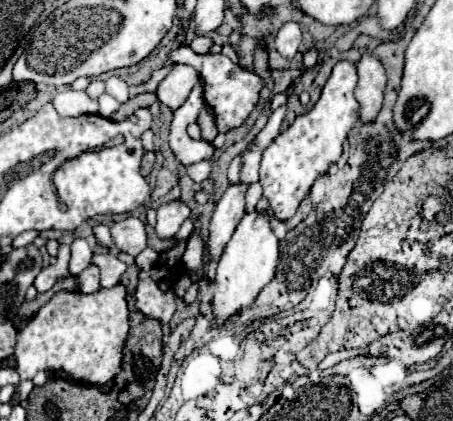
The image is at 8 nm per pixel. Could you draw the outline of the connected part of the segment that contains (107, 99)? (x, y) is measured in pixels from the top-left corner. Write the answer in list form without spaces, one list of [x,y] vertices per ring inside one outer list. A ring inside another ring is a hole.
[[[102,94],[102,96],[98,98],[98,104],[100,104],[98,114],[100,114],[100,116],[104,116],[104,118],[108,118],[112,112],[116,112],[116,110],[120,108],[120,102],[118,102],[118,100],[114,100],[114,98],[112,98],[112,96],[108,96],[108,94]]]

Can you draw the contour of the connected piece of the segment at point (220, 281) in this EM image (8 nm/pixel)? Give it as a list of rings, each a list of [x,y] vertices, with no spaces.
[[[258,212],[246,214],[240,220],[232,240],[228,242],[218,262],[218,270],[214,278],[214,298],[212,298],[212,310],[218,326],[222,326],[230,316],[238,314],[242,308],[248,308],[254,304],[260,290],[274,278],[278,258],[280,258],[278,240],[270,230],[268,216]]]

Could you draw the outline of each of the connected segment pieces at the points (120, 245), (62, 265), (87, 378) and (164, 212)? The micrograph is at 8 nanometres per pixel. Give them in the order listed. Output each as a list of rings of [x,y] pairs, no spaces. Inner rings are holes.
[[[128,216],[126,220],[112,224],[110,232],[114,236],[114,244],[116,244],[118,252],[138,256],[146,248],[146,230],[144,230],[144,222],[140,218]]]
[[[62,244],[62,246],[59,246],[56,264],[50,264],[50,266],[42,268],[42,272],[36,276],[36,280],[34,280],[36,290],[50,290],[58,280],[66,278],[70,274],[70,270],[68,270],[69,260],[70,245]]]
[[[116,284],[112,288],[100,288],[94,294],[82,294],[74,290],[60,290],[56,292],[34,316],[32,316],[32,328],[38,326],[40,332],[18,332],[16,342],[16,372],[20,374],[20,380],[32,380],[38,370],[44,372],[66,372],[72,380],[86,384],[86,386],[104,386],[108,384],[122,368],[122,350],[124,340],[128,338],[128,302],[126,302],[126,288],[124,284]]]
[[[180,200],[162,204],[158,208],[158,222],[156,222],[156,234],[158,234],[158,238],[162,238],[162,240],[172,238],[180,230],[180,224],[188,216],[190,216],[190,208],[184,202],[180,202]]]

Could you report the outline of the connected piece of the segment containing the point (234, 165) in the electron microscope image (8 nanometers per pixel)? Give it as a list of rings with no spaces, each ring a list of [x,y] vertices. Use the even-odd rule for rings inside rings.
[[[244,152],[238,155],[236,158],[234,158],[230,163],[230,166],[228,168],[228,173],[227,173],[229,184],[235,184],[240,180],[239,174],[240,174],[240,166],[242,164],[243,155]]]

